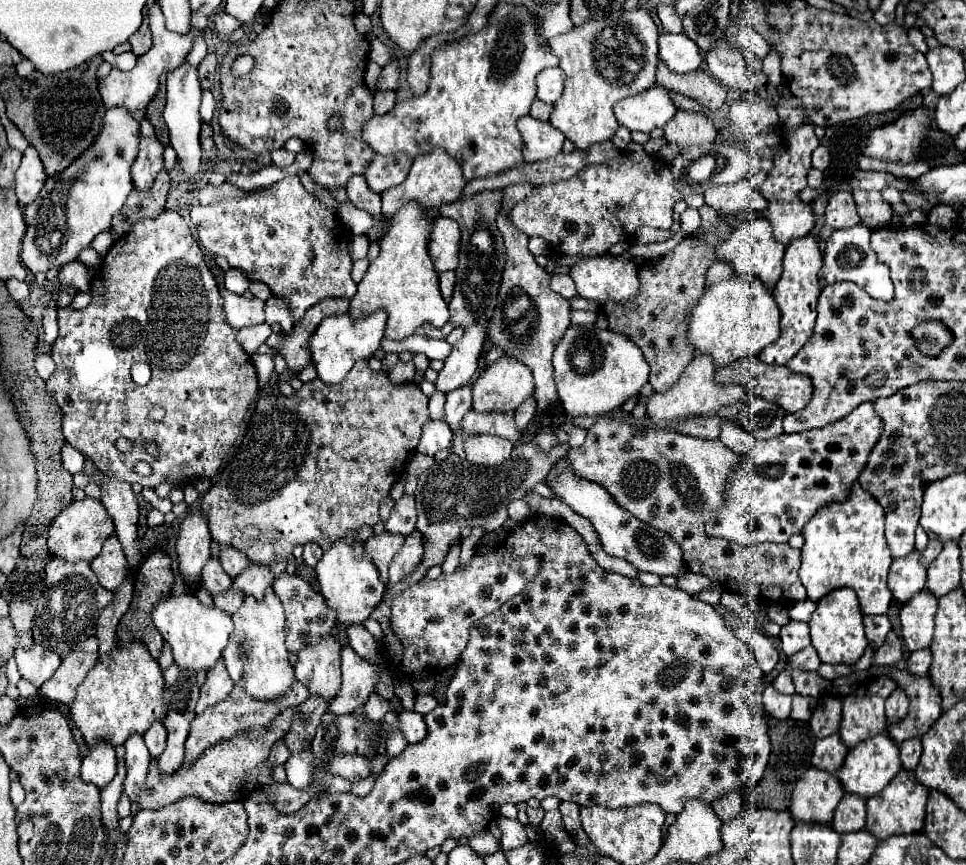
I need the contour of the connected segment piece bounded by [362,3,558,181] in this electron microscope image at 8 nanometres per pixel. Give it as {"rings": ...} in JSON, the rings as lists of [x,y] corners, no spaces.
{"rings":[[[498,3],[494,15],[488,17],[488,25],[482,31],[448,43],[432,55],[430,87],[424,95],[410,97],[398,103],[388,115],[374,115],[364,125],[362,135],[366,143],[380,155],[404,153],[408,157],[416,157],[436,147],[444,149],[460,163],[466,181],[490,177],[512,167],[522,167],[522,137],[516,129],[516,121],[530,113],[530,105],[536,99],[536,75],[546,67],[558,65],[558,59],[550,53],[550,49],[544,49],[538,43],[536,35],[538,27],[528,11],[524,11],[524,7]]]}

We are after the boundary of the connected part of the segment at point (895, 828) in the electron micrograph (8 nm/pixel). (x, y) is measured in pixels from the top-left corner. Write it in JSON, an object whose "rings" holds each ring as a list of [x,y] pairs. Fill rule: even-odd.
{"rings":[[[900,771],[892,783],[876,797],[866,801],[868,807],[868,819],[866,829],[878,839],[888,839],[892,835],[910,835],[920,833],[924,829],[924,815],[926,815],[926,797],[928,789],[920,785],[914,777],[914,771]]]}

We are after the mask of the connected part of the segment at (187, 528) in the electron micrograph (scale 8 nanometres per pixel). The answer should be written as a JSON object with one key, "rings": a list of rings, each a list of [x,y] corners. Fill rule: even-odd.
{"rings":[[[200,511],[188,513],[184,523],[180,525],[176,551],[178,551],[178,567],[184,581],[200,581],[202,567],[210,559],[210,535],[208,525],[202,521]]]}

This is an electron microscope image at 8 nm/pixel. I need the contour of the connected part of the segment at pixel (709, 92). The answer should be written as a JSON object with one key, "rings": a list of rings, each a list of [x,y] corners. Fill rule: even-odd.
{"rings":[[[660,61],[656,69],[656,83],[670,91],[682,93],[690,99],[696,99],[704,109],[710,109],[710,111],[720,109],[722,103],[726,101],[726,89],[716,79],[706,75],[704,69],[686,73],[686,75],[678,75],[670,71],[666,63]]]}

